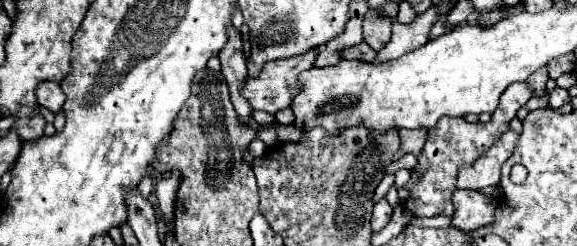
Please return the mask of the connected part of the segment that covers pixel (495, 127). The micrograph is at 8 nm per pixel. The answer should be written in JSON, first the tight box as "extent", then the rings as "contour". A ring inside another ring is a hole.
{"extent":[399,83,531,217],"contour":[[[513,83],[505,89],[501,95],[499,107],[491,115],[491,121],[487,123],[469,123],[463,117],[441,117],[439,123],[429,129],[427,135],[427,147],[423,147],[423,153],[417,157],[419,163],[411,171],[409,183],[399,189],[401,205],[409,211],[413,211],[417,217],[435,217],[435,215],[451,215],[453,203],[451,195],[457,189],[457,173],[461,165],[473,163],[477,157],[481,157],[505,131],[509,131],[511,119],[517,115],[517,111],[527,103],[531,97],[527,83]]]}

